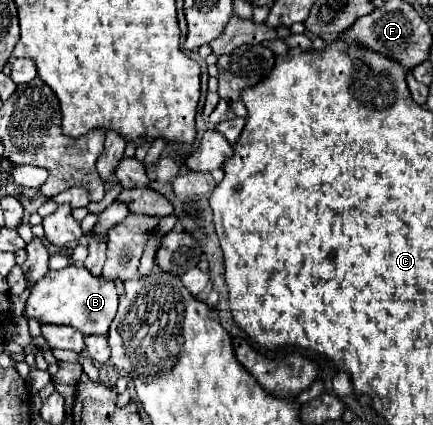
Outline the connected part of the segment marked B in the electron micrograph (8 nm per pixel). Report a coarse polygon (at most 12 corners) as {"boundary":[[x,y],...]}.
{"boundary":[[80,265],[48,271],[24,315],[108,335],[114,281]]}

